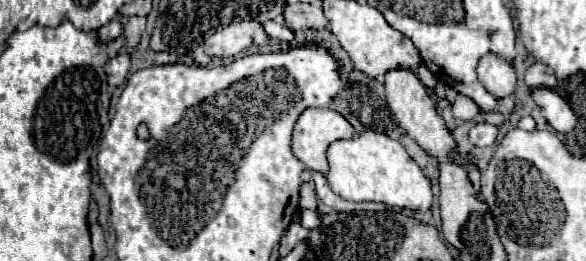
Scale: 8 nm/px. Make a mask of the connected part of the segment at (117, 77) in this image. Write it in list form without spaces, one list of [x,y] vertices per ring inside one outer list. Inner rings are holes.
[[[120,54],[116,58],[112,58],[106,64],[106,74],[108,74],[108,84],[110,88],[118,88],[126,82],[128,74],[130,74],[130,56],[128,54]]]

